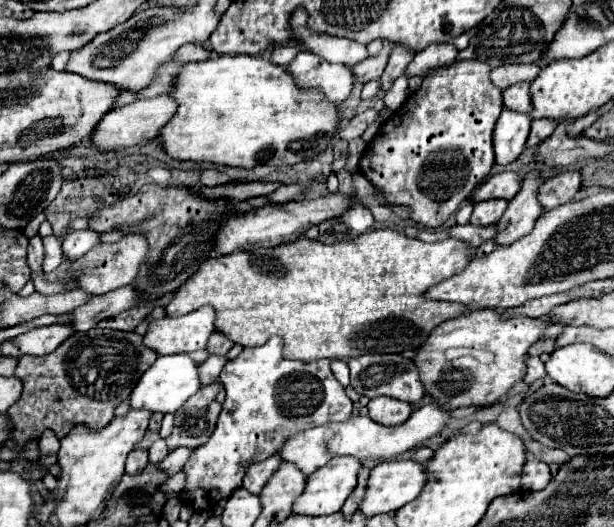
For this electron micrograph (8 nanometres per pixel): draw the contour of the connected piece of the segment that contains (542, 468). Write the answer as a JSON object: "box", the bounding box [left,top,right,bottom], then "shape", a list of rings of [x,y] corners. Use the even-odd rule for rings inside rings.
{"box":[523,456,551,490],"shape":[[[527,456],[525,468],[523,468],[523,488],[525,490],[543,490],[551,480],[549,466],[541,460],[535,460],[535,456]]]}

